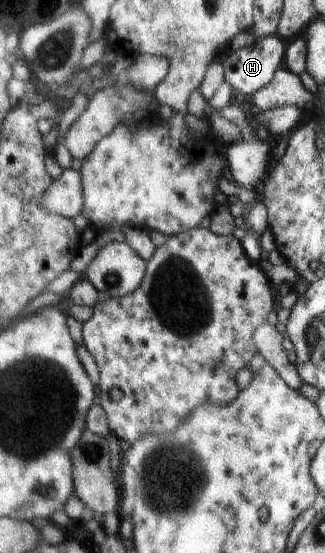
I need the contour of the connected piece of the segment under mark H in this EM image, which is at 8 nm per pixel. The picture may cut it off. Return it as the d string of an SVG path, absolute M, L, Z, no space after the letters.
M276 36L257 37L249 47L232 52L223 60L224 76L237 92L253 95L283 67L285 45Z

